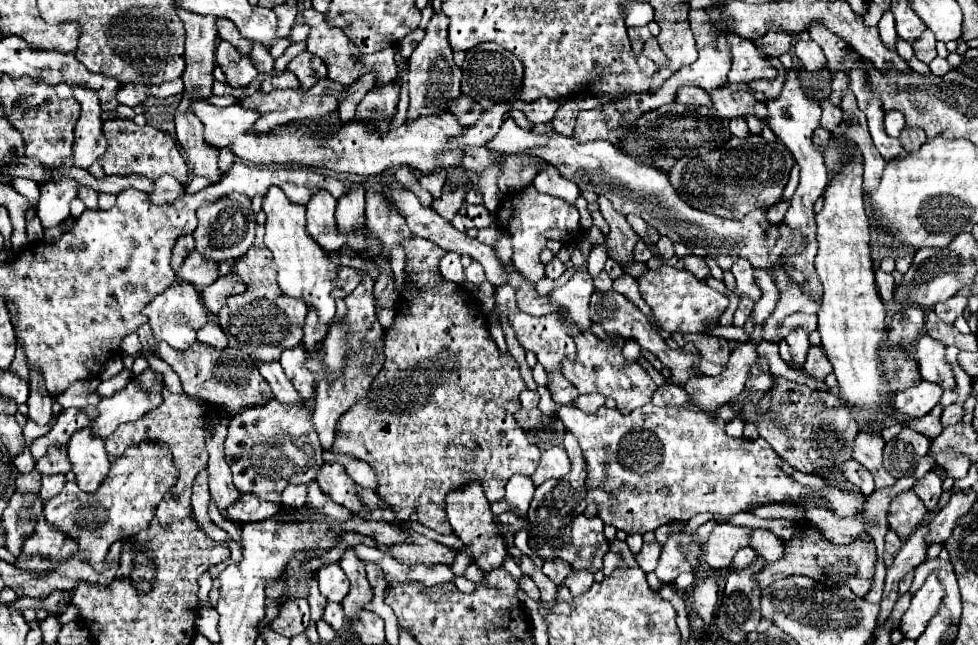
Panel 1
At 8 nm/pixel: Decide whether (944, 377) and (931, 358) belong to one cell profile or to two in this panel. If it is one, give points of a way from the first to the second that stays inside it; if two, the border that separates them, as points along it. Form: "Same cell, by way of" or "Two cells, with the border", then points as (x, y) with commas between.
Same cell, by way of (942, 370)

